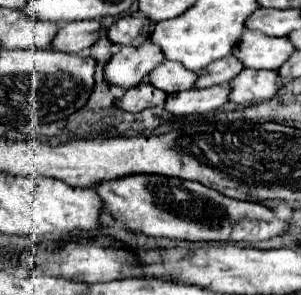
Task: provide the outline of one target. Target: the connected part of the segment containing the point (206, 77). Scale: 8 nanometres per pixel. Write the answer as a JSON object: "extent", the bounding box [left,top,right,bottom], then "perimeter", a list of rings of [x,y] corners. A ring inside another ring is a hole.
{"extent":[196,54,242,88],"perimeter":[[[228,54],[224,58],[212,62],[210,66],[206,66],[202,72],[198,72],[196,88],[228,84],[230,78],[236,78],[236,74],[240,74],[240,70],[242,70],[240,60],[234,54]]]}

